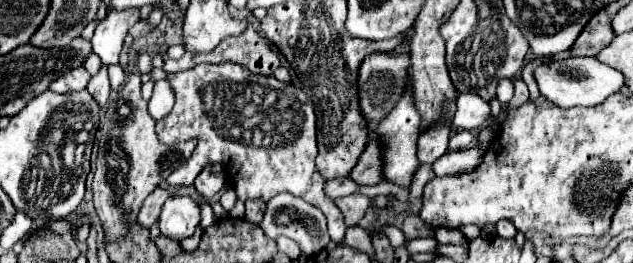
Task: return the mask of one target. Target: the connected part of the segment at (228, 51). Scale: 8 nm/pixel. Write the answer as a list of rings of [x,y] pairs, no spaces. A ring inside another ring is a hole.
[[[248,24],[246,30],[240,32],[238,36],[230,36],[222,40],[222,44],[218,44],[212,52],[200,52],[200,54],[186,52],[180,60],[172,60],[166,52],[162,52],[162,62],[164,62],[162,68],[168,74],[192,68],[200,62],[222,62],[222,60],[234,60],[250,68],[250,72],[264,76],[272,76],[272,72],[280,66],[278,52],[270,48],[268,40],[262,38],[252,24]]]

